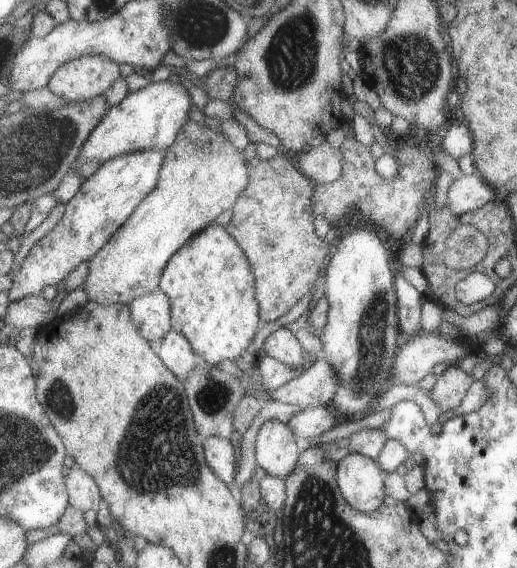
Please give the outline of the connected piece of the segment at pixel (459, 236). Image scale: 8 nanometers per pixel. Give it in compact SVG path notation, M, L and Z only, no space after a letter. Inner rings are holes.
M459 225L446 242L444 268L459 270L476 267L487 256L487 235L475 225ZM468 238L474 238L466 244Z

